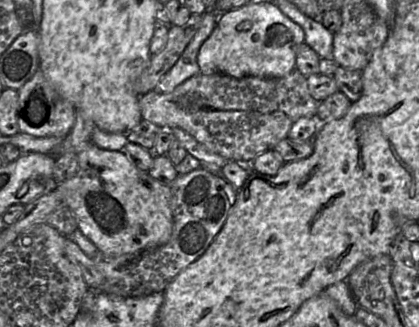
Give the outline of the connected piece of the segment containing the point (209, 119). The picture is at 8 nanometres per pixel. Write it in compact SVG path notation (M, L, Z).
M296 68L288 75L281 78L263 78L255 76L235 78L222 73L215 73L210 75L199 73L185 80L183 83L178 85L171 93L161 93L157 90L153 90L138 97L142 119L155 124L159 128L181 128L182 130L190 134L192 137L194 137L198 142L203 144L210 151L230 161L253 161L261 153L270 149L274 149L274 147L282 139L288 137L288 132L296 120L298 120L301 117L314 117L316 119L317 109L320 104L320 102L315 100L309 93L307 77L300 73L300 71L298 71Z

